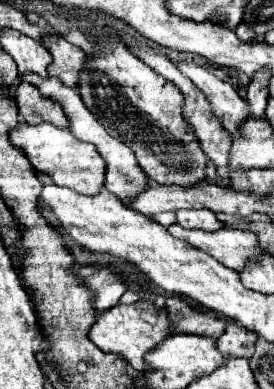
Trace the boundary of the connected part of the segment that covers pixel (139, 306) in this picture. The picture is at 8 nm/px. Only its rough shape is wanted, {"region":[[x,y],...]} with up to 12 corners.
{"region":[[151,301],[101,313],[89,339],[145,373],[145,355],[171,335]]}

